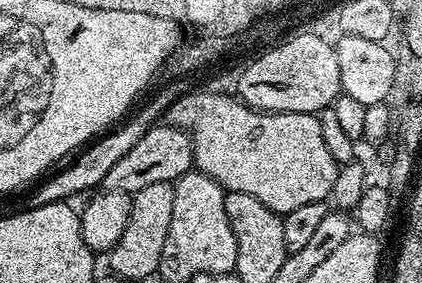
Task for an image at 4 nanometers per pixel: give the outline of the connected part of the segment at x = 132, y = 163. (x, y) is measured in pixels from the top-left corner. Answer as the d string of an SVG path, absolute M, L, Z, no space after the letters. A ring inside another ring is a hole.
M156 124L133 144L133 148L129 148L129 152L125 152L125 156L121 156L121 160L117 160L117 164L113 164L113 168L109 168L101 186L109 192L133 195L149 184L173 184L182 174L192 173L194 166L195 149L190 133L170 124Z

